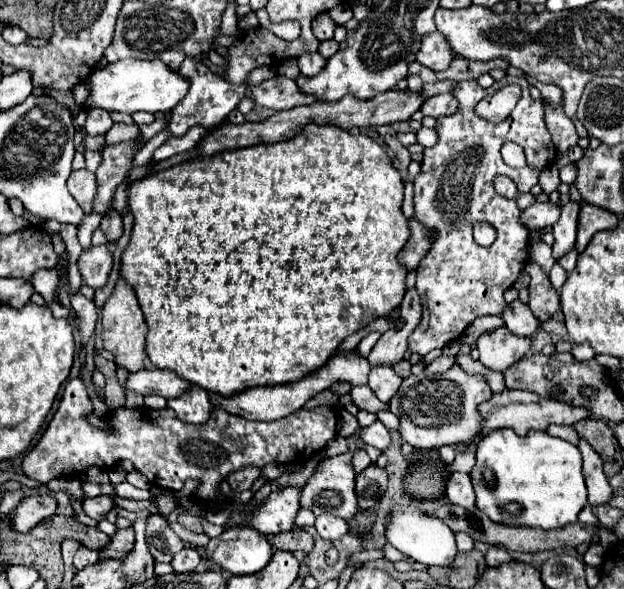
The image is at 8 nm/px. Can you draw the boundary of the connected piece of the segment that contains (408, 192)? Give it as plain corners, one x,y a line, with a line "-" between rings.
413,182
405,184
405,200
403,200
403,214
407,218
413,216

